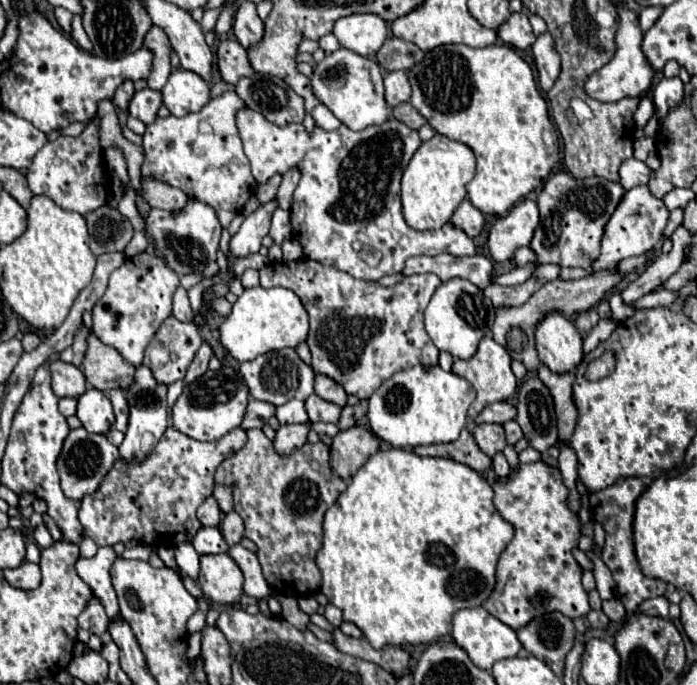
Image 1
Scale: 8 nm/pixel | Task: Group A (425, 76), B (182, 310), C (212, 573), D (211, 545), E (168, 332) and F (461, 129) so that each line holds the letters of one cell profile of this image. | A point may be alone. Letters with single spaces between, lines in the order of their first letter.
A F
B
C
D
E

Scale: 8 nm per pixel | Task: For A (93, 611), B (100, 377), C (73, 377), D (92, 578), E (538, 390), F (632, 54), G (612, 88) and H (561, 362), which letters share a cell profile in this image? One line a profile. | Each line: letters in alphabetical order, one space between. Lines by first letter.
A
B
C
D
E
F G
H

